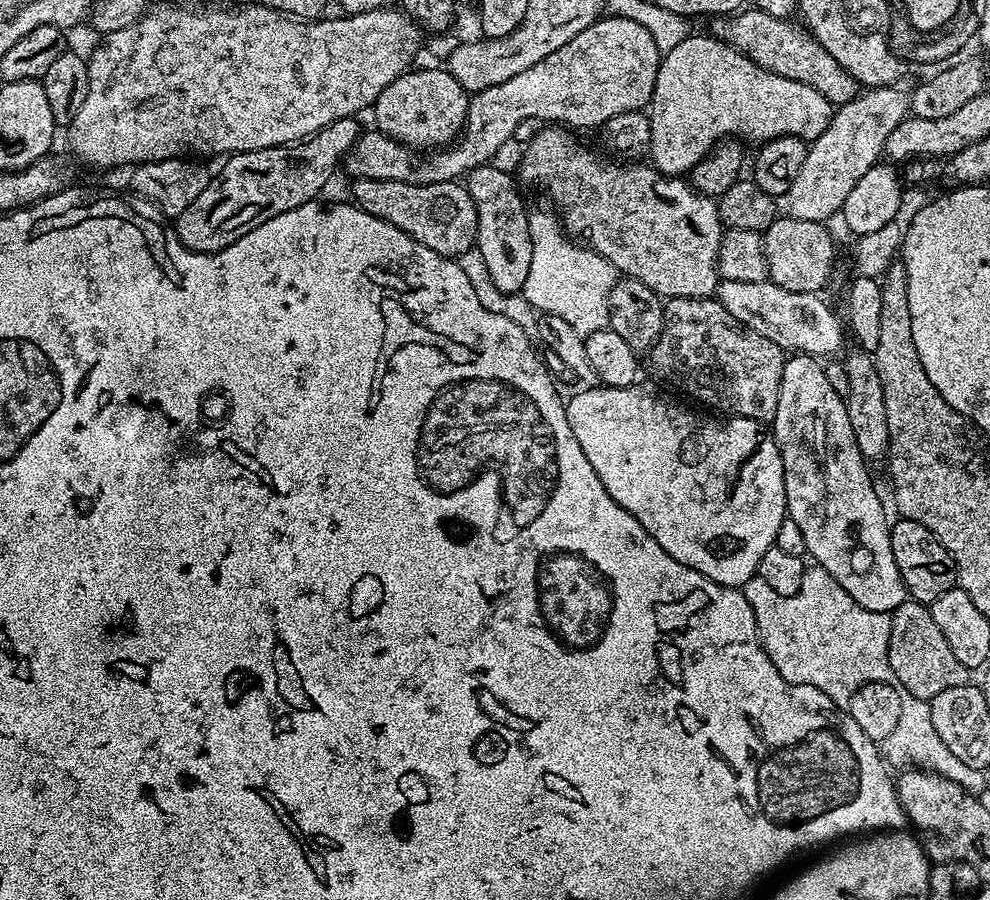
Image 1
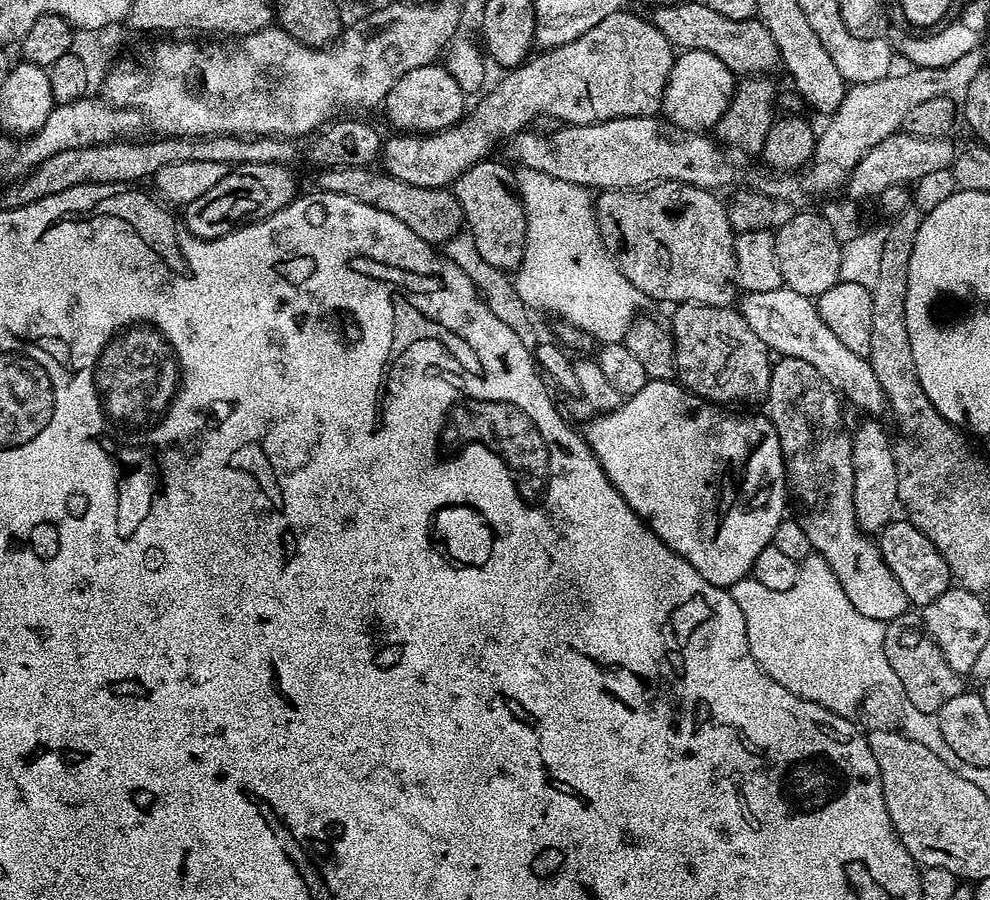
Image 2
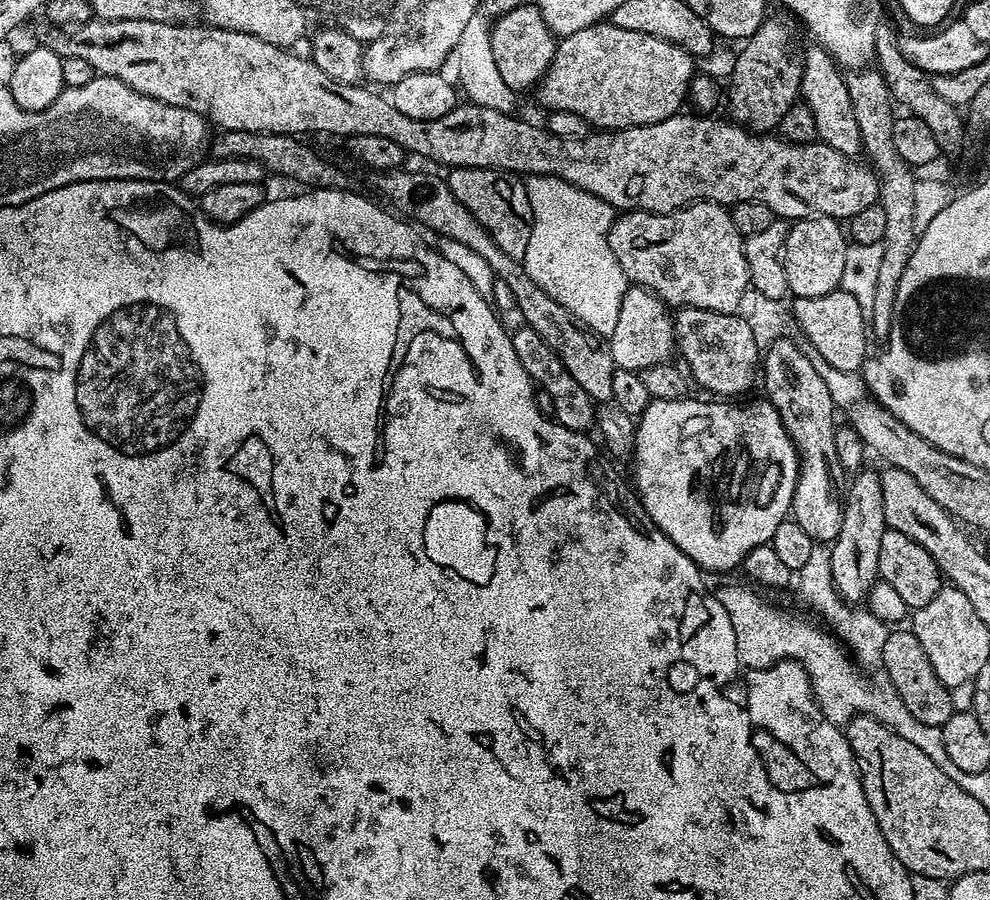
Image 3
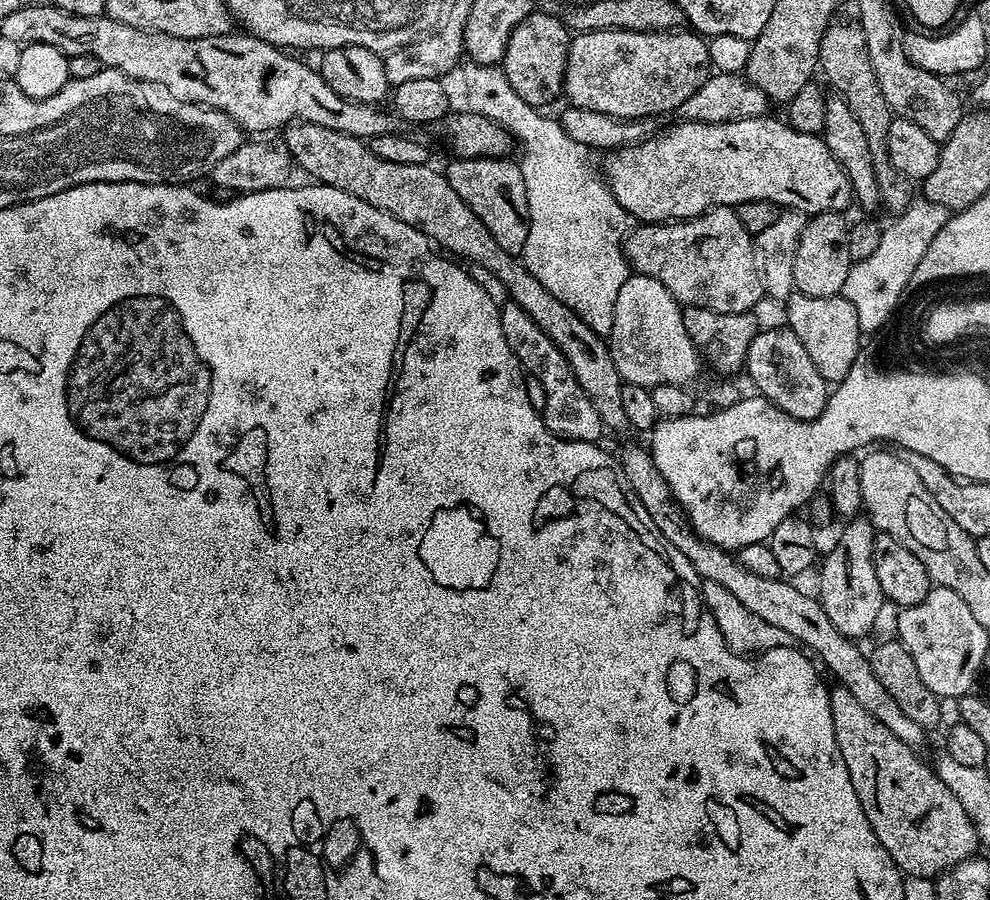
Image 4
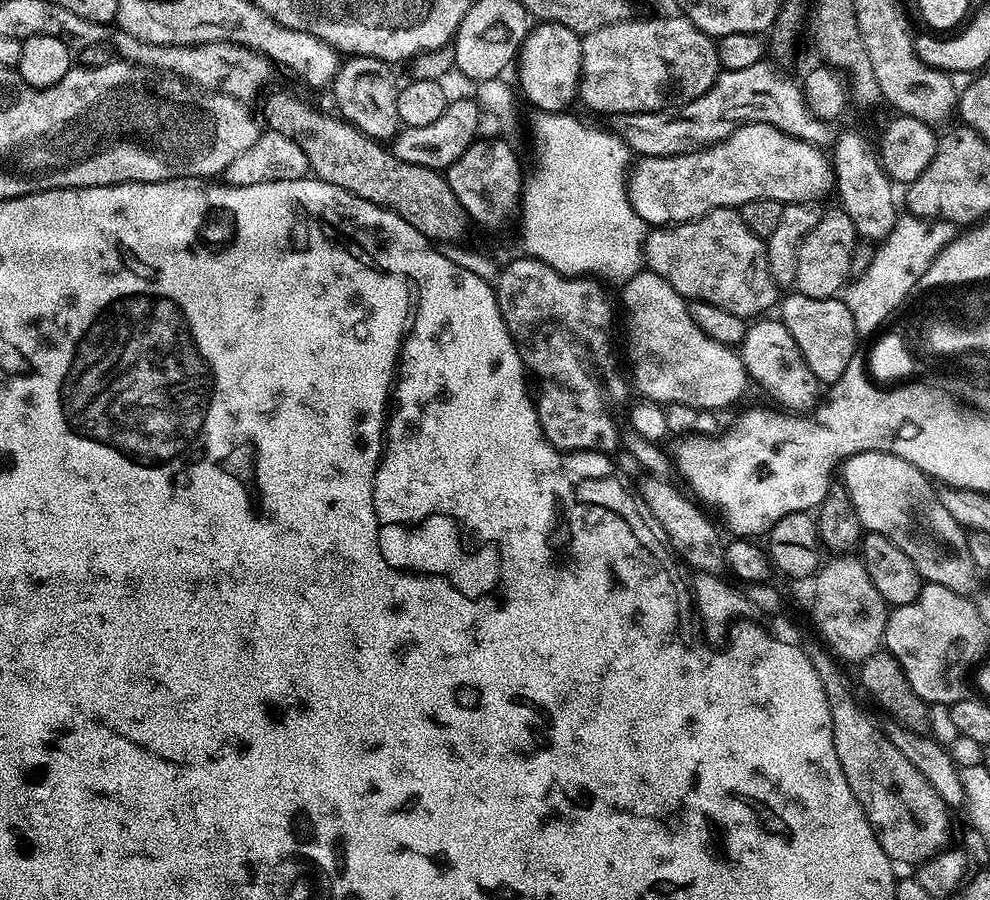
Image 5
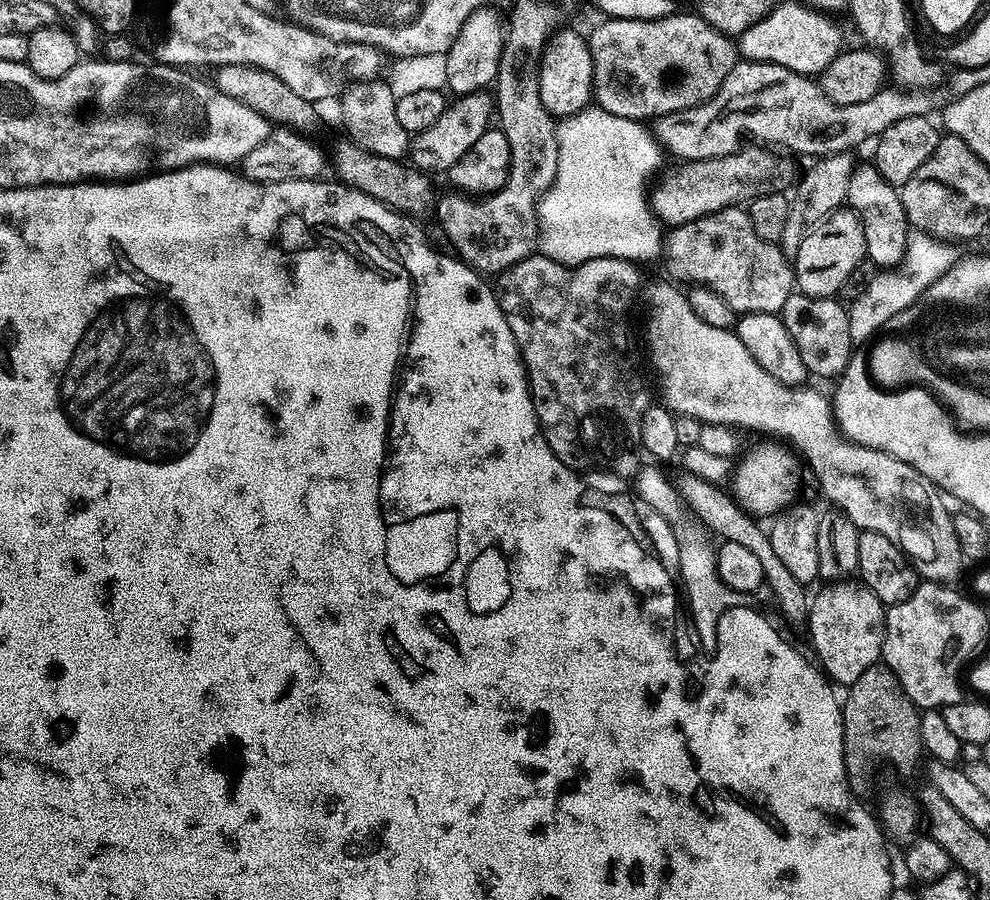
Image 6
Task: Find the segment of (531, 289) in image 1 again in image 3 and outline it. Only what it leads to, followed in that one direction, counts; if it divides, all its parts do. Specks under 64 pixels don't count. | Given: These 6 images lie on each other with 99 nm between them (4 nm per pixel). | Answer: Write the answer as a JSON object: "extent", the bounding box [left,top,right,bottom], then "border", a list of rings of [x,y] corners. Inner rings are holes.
{"extent":[522,176,630,338],"border":[[[528,176],[526,187],[530,209],[530,238],[522,261],[524,271],[538,287],[550,294],[550,298],[554,298],[554,302],[562,302],[562,306],[566,306],[566,310],[577,316],[591,332],[601,338],[609,338],[614,334],[619,311],[622,310],[623,296],[630,287],[608,241],[608,231],[614,219],[612,205],[556,176]]]}

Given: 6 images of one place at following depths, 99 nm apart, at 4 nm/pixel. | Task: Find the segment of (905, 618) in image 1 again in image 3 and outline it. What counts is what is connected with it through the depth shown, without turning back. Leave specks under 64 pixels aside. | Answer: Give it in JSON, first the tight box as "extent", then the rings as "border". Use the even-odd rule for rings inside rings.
{"extent":[880,630,953,729],"border":[[[910,630],[889,631],[886,642],[882,646],[880,664],[888,671],[886,673],[888,683],[894,685],[910,714],[926,726],[943,729],[944,723],[953,713],[952,693],[948,685],[940,679],[939,672],[930,662],[922,642],[918,642],[914,633]]]}

